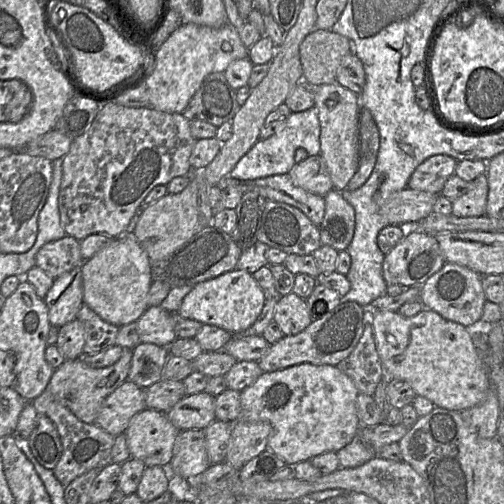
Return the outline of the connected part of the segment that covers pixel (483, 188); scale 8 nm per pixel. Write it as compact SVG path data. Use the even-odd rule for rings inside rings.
M486 174L470 182L469 190L452 201L452 215L456 217L483 216L486 213L489 186Z

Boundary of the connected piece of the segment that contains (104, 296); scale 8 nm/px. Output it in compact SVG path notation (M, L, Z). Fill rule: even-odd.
M133 233L115 237L82 265L83 303L118 327L136 322L147 310L151 283L151 261Z

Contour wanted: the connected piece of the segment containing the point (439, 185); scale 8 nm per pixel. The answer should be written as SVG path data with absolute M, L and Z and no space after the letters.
M438 154L427 158L412 173L407 188L439 195L449 177L455 174L458 161Z

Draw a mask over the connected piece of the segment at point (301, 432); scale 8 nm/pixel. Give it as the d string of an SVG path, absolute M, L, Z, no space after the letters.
M301 363L297 365L290 366L281 370L276 370L272 372L262 373L257 380L250 386L246 387L240 392L240 403L241 403L241 420L248 422L264 422L271 426L271 433L269 435L269 440L267 444L268 450L276 454L280 459L282 459L286 465L293 467L299 462L310 461L313 457L321 455L326 452L337 453L340 449L348 445L358 434L361 428L361 423L357 415L356 400L359 391L355 386L353 380L343 373L338 367L334 365L314 365L311 363Z

